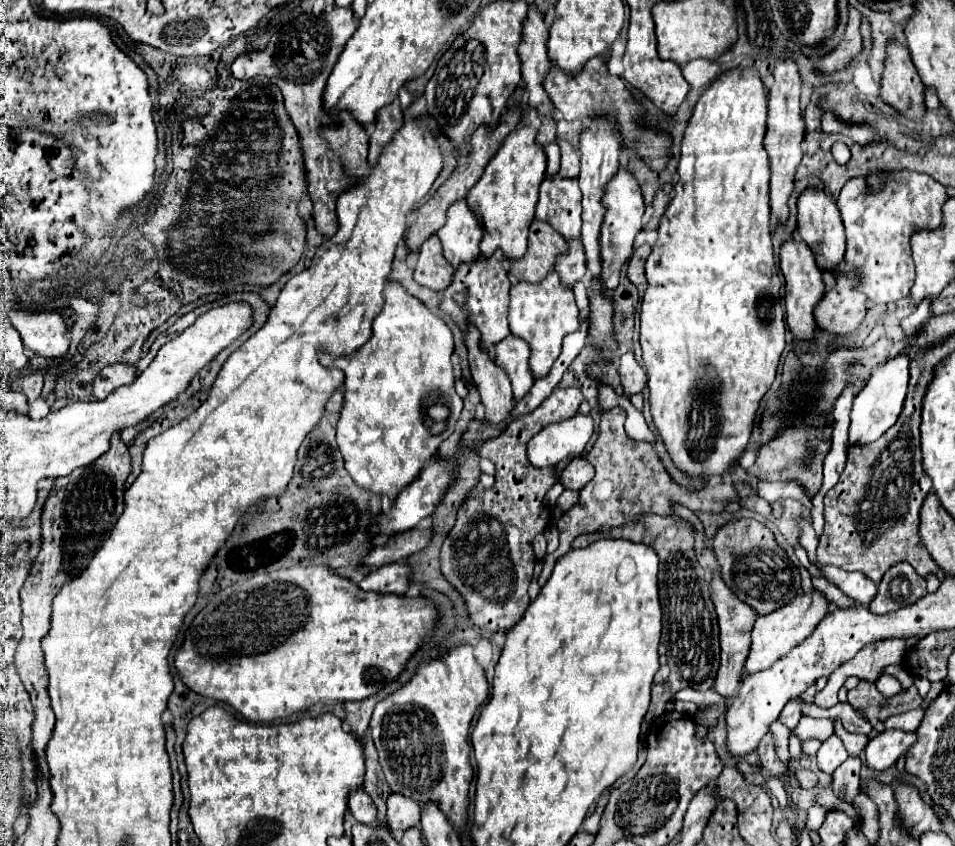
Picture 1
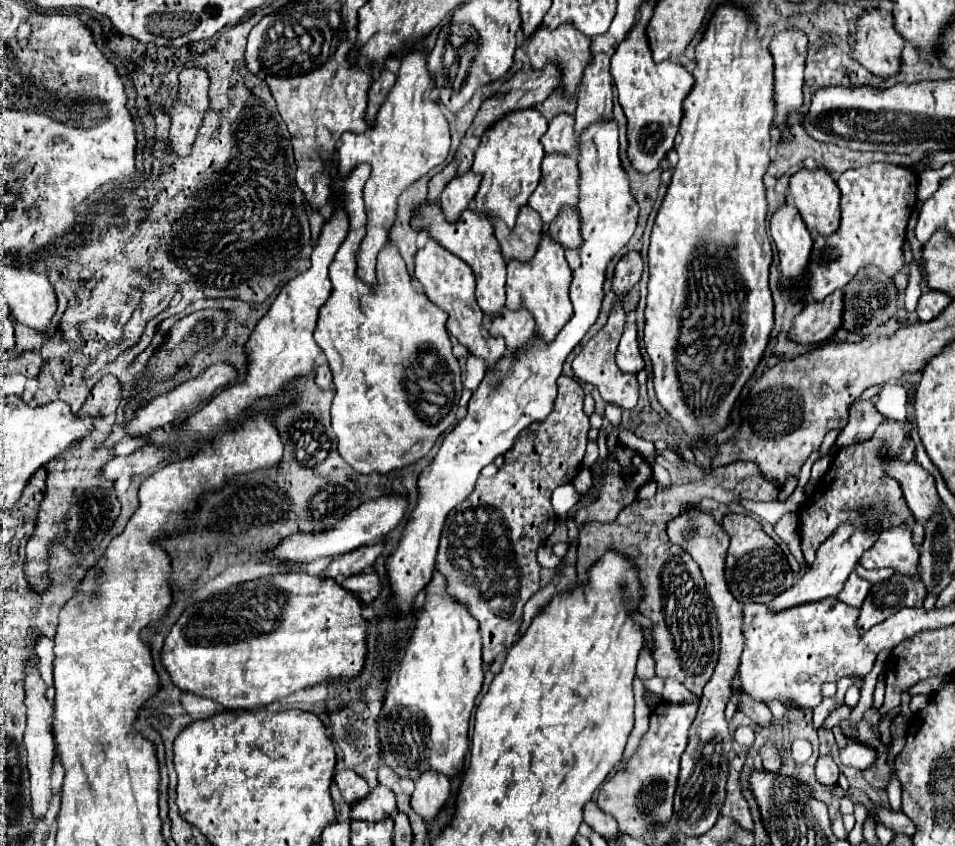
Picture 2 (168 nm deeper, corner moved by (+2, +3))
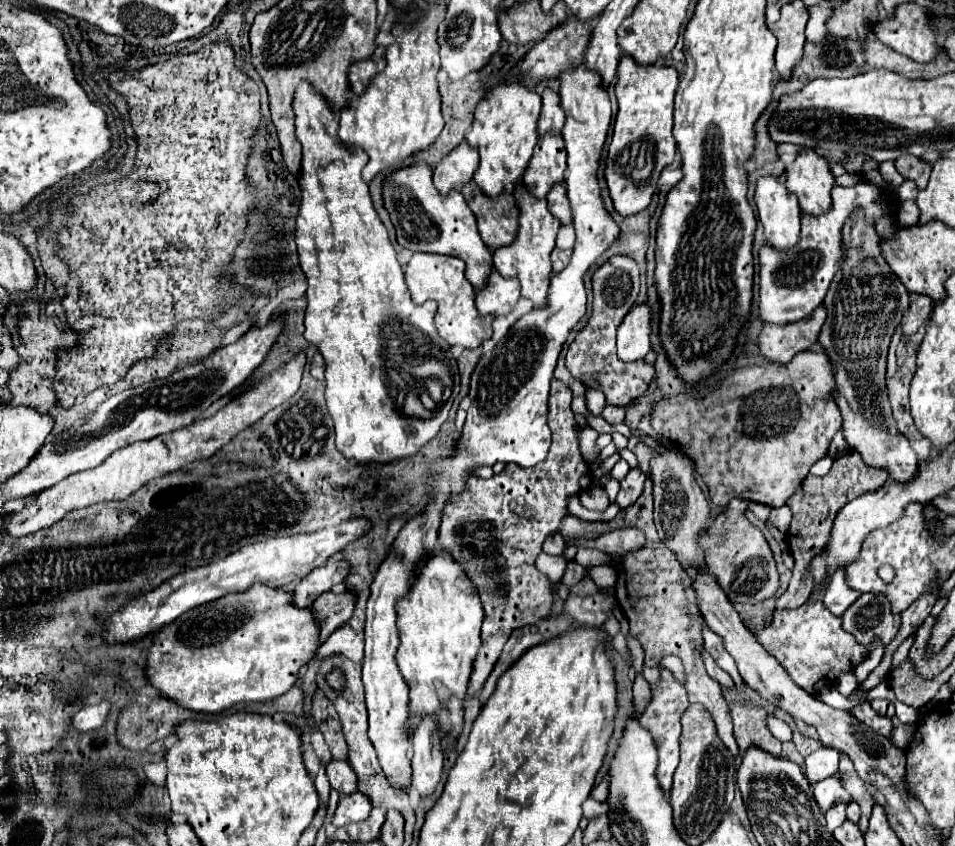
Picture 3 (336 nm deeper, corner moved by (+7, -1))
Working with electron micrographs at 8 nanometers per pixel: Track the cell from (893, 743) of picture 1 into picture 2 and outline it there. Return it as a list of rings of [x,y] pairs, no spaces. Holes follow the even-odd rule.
[[[848,742],[844,750],[840,750],[840,760],[844,766],[854,766],[854,768],[866,768],[874,764],[874,750],[870,746],[862,746],[858,742]]]

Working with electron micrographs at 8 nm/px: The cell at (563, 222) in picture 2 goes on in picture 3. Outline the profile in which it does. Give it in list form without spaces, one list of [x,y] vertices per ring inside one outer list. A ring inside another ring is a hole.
[[[561,182],[559,186],[553,186],[553,190],[549,190],[547,202],[549,202],[551,214],[553,214],[555,218],[559,218],[561,224],[569,224],[569,222],[571,222],[569,198],[567,198],[567,194],[565,194],[565,182]]]

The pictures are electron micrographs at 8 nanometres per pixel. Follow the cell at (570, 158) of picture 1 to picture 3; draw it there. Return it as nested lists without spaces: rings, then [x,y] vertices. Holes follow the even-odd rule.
[[[551,88],[543,90],[543,108],[539,118],[539,134],[559,134],[565,122],[565,112],[559,106],[559,94]]]

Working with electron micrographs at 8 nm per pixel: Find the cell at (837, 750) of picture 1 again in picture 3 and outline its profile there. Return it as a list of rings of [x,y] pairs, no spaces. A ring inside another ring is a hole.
[[[837,776],[813,784],[813,794],[823,812],[827,812],[837,802],[851,802],[851,796],[845,792],[845,788],[841,788],[841,780]]]

